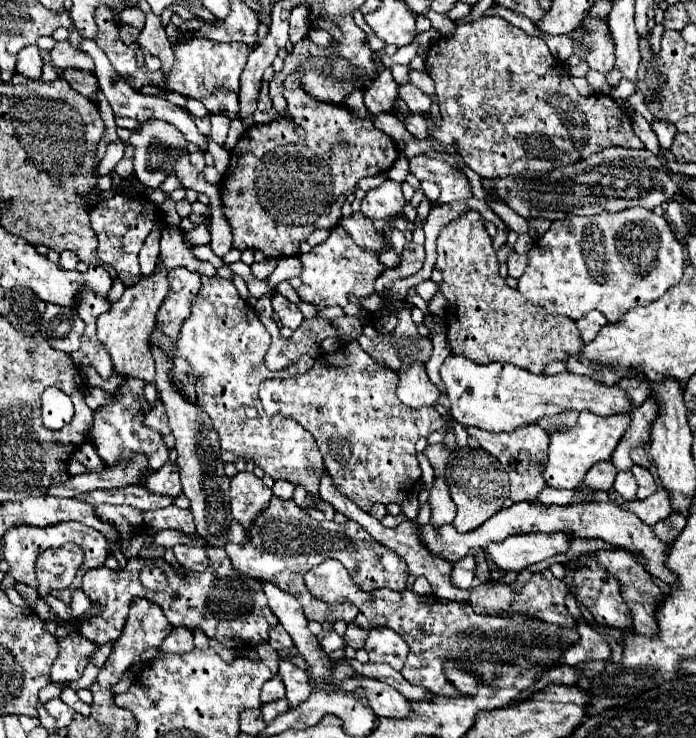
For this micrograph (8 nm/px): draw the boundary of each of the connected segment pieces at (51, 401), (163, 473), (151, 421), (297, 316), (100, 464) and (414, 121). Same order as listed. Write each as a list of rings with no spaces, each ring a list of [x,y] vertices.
[[[47,388],[41,396],[41,416],[49,430],[61,430],[73,416],[73,404],[59,388]]]
[[[173,462],[163,464],[159,470],[151,472],[145,478],[143,488],[147,488],[153,494],[163,494],[163,496],[179,496],[181,494],[181,482],[179,482],[179,470]]]
[[[157,400],[157,406],[147,412],[143,424],[147,428],[153,428],[159,434],[169,434],[171,432],[169,430],[169,422],[167,422],[167,412],[165,412],[165,408],[163,408],[163,404],[159,400]]]
[[[273,294],[273,308],[275,308],[279,320],[283,322],[283,326],[289,326],[291,330],[299,328],[299,324],[303,322],[301,310],[295,304],[291,304],[287,298],[283,298],[281,294]]]
[[[85,442],[83,446],[79,446],[79,448],[77,448],[75,458],[77,458],[77,460],[79,460],[87,470],[101,472],[101,468],[105,468],[105,462],[101,460],[101,456],[97,456],[97,454],[95,454],[95,448],[93,448],[89,442]]]
[[[409,114],[405,118],[405,126],[407,126],[407,130],[417,139],[428,137],[426,120],[420,114]]]

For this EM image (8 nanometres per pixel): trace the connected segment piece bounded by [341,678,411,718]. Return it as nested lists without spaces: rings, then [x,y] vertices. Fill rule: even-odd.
[[[345,680],[341,682],[341,690],[351,692],[355,688],[363,688],[369,700],[369,706],[373,708],[373,712],[377,716],[387,716],[387,718],[405,718],[409,716],[409,708],[411,708],[411,700],[405,700],[405,696],[401,696],[401,692],[397,692],[395,688],[389,688],[389,684],[379,682],[379,680]]]

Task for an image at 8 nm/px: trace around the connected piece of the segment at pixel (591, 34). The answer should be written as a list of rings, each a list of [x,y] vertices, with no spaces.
[[[585,16],[581,26],[583,34],[579,44],[585,52],[585,62],[591,70],[607,74],[615,66],[615,44],[613,38],[609,38],[607,18]]]

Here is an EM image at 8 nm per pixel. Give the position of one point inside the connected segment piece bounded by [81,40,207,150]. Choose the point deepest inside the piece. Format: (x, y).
(124, 100)

